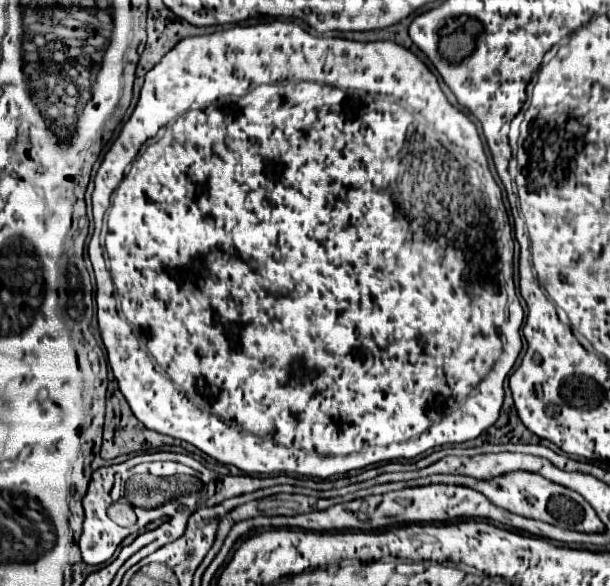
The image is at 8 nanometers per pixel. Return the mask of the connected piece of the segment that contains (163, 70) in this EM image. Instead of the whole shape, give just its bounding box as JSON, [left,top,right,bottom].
[88,20,524,478]

